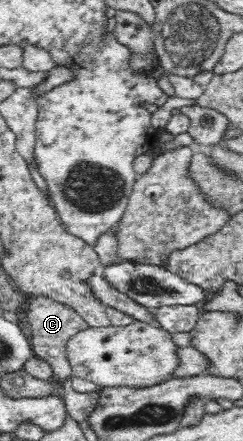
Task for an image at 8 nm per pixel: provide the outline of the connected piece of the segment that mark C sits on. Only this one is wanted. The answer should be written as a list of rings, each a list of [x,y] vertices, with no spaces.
[[[30,296],[26,312],[28,326],[31,327],[31,349],[39,359],[46,361],[52,369],[51,381],[59,386],[74,376],[74,370],[67,359],[66,343],[76,333],[88,327],[88,323],[68,305],[53,301],[47,296]]]

